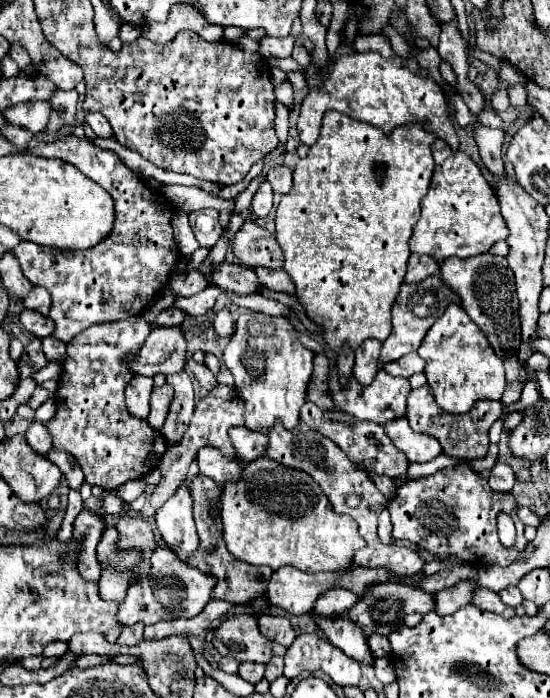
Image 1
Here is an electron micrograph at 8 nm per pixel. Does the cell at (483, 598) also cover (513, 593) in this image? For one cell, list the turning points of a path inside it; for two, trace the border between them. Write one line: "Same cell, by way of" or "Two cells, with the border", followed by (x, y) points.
Two cells, with the border (498, 593), (499, 597), (503, 600), (503, 603), (507, 604), (507, 607), (514, 608)

